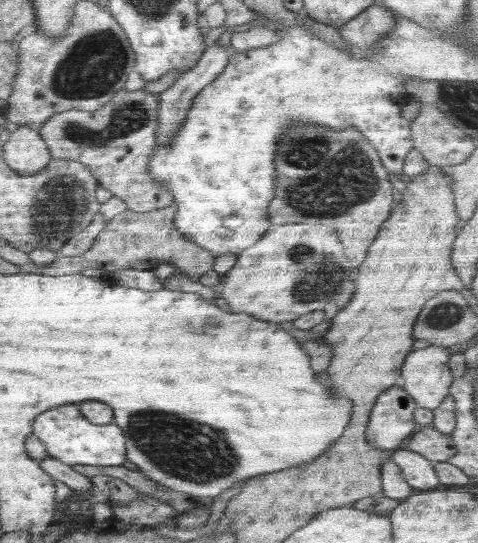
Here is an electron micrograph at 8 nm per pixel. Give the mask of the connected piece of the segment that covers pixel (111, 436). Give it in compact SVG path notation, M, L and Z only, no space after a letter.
M67 404L49 409L35 417L33 433L45 445L49 456L74 468L94 466L122 466L127 461L126 440L117 424L95 425L80 413L79 405Z

